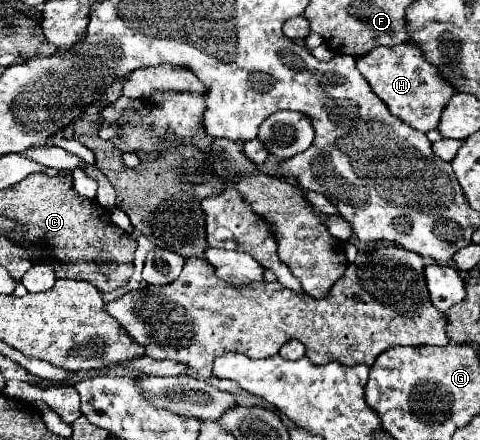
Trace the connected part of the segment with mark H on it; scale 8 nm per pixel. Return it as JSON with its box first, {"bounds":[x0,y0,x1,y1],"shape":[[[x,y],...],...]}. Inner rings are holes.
{"bounds":[357,43,455,133],"shape":[[[411,43],[395,47],[375,47],[367,55],[357,57],[357,69],[369,81],[375,95],[385,101],[391,115],[423,133],[437,127],[445,103],[455,93],[455,89],[447,81],[439,79],[437,69],[423,59],[421,49]]]}

